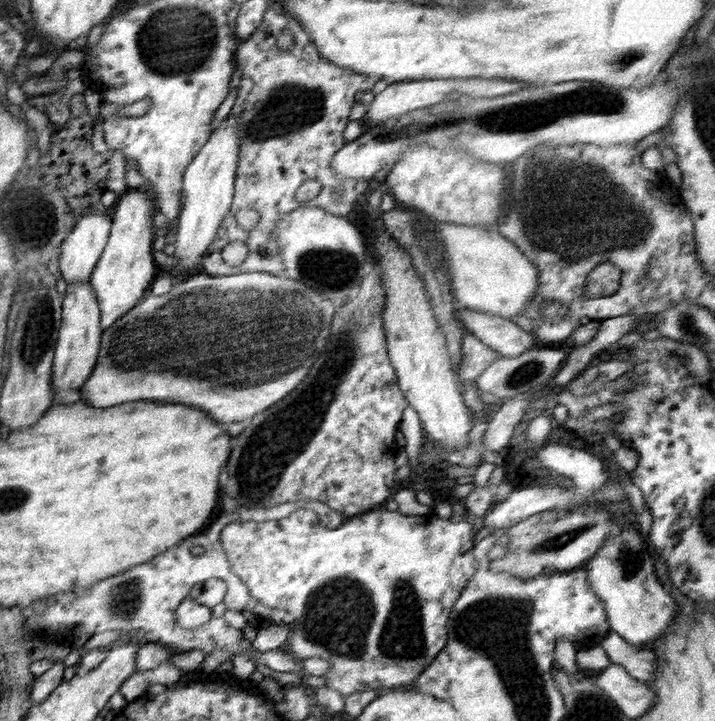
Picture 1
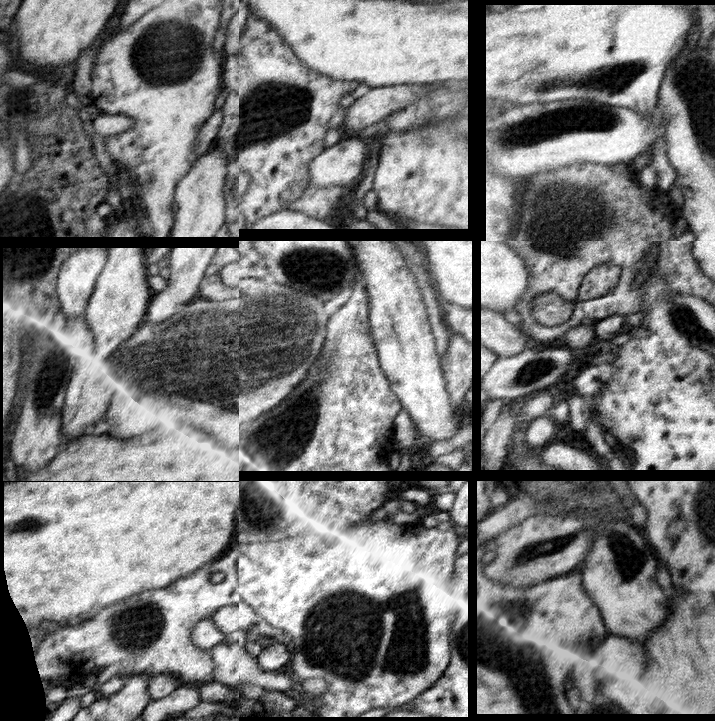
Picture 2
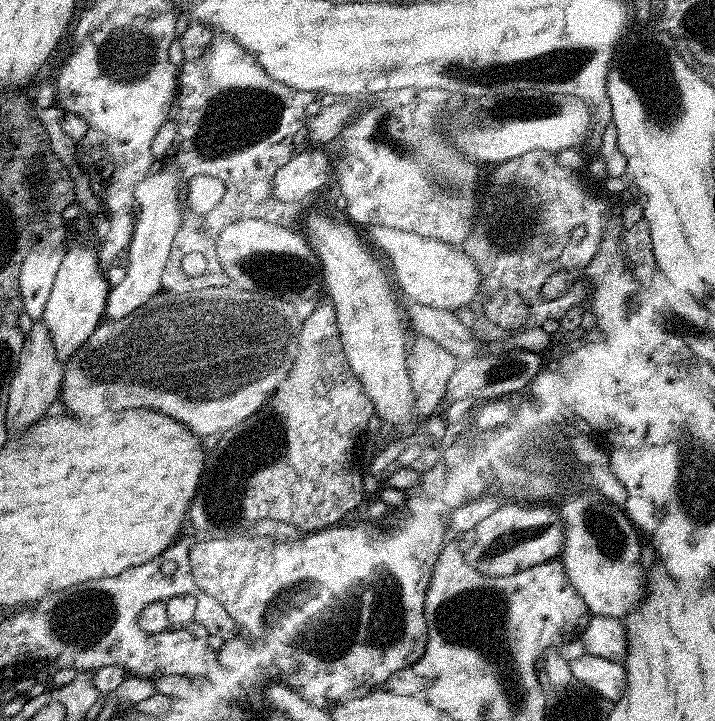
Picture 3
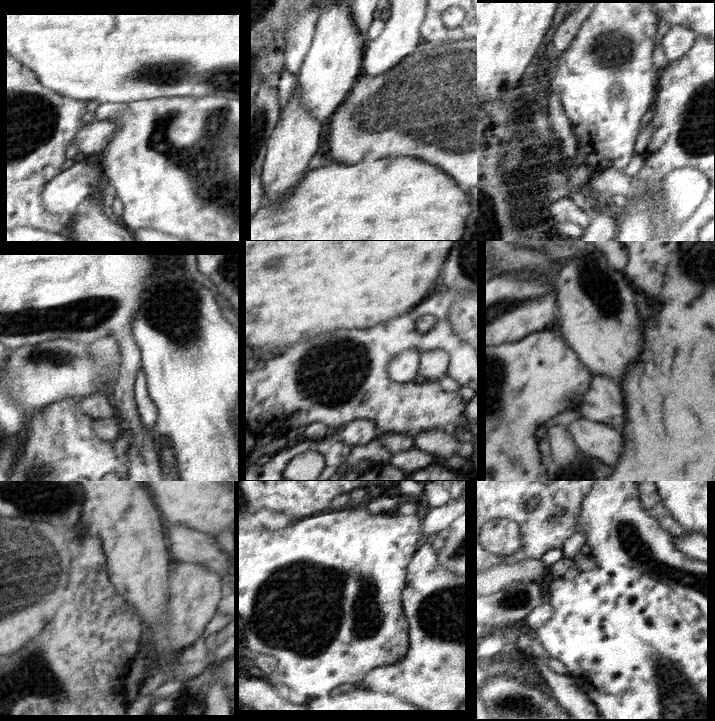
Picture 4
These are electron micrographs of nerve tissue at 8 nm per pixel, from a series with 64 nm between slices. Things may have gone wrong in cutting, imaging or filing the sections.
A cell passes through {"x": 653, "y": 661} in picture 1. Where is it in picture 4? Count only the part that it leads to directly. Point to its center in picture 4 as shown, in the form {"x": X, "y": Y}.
{"x": 603, "y": 403}

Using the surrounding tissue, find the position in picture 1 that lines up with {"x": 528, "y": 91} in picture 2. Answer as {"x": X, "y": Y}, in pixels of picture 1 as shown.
{"x": 528, "y": 75}

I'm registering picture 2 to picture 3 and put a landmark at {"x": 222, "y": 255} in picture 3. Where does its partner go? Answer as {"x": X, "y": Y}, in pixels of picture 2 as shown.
{"x": 255, "y": 247}

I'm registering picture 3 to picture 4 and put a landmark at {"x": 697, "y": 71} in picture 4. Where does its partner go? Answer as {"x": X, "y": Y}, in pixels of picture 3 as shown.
{"x": 213, "y": 76}

